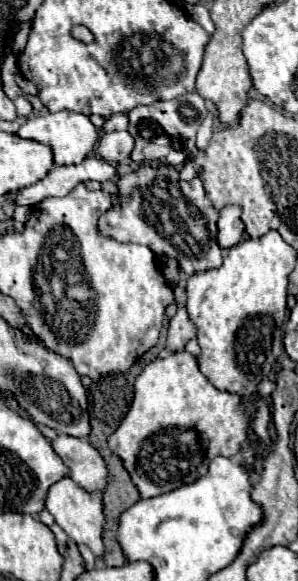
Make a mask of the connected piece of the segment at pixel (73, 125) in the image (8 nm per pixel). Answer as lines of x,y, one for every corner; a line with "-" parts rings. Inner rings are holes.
62,110
62,112
42,112
36,116
30,116
16,134
20,138
30,138
34,142
50,146
54,154
54,164
72,166
72,164
80,164
88,156
88,152
94,148
98,140
98,132
100,130
88,120
88,116
70,112
70,110

